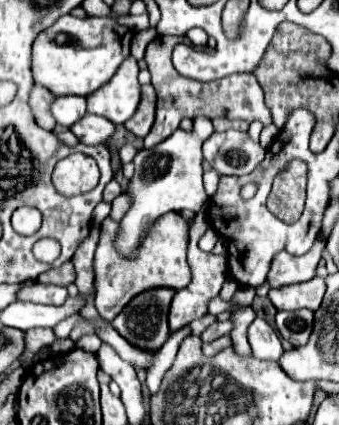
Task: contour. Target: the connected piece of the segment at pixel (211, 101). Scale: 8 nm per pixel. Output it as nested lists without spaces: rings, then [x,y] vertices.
[[[158,36],[148,44],[144,60],[148,62],[148,70],[152,74],[152,86],[158,92],[158,108],[156,108],[156,122],[150,130],[150,134],[144,138],[144,148],[152,148],[160,142],[164,142],[168,136],[174,134],[174,130],[180,126],[182,118],[196,120],[198,116],[204,116],[208,120],[214,118],[228,118],[228,120],[246,120],[246,122],[262,122],[262,126],[268,126],[270,110],[264,102],[264,92],[260,90],[260,84],[256,82],[254,74],[230,74],[220,80],[212,82],[198,82],[180,76],[172,66],[172,50],[178,42],[192,44],[186,36]]]

